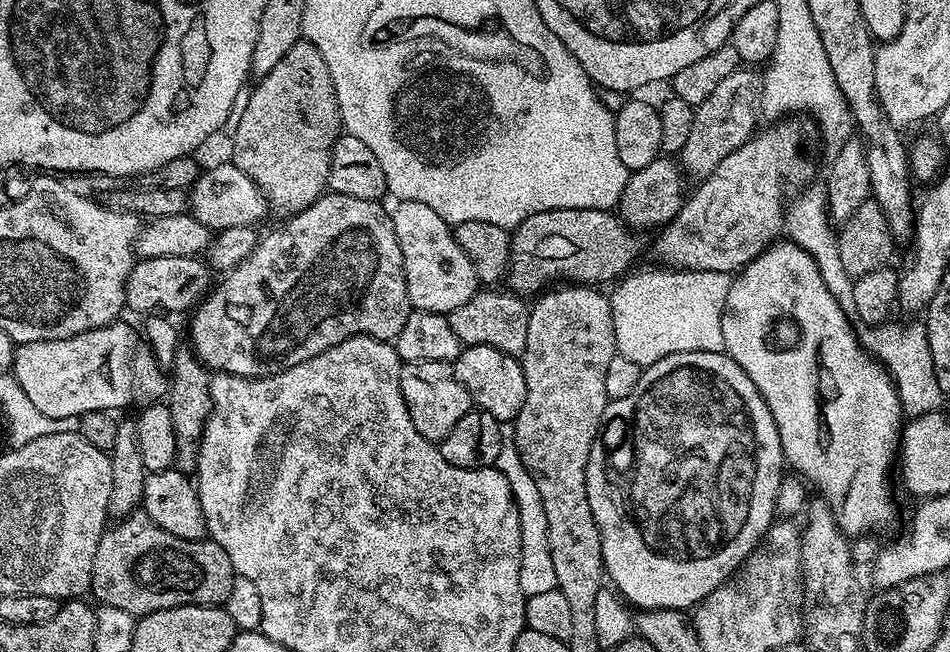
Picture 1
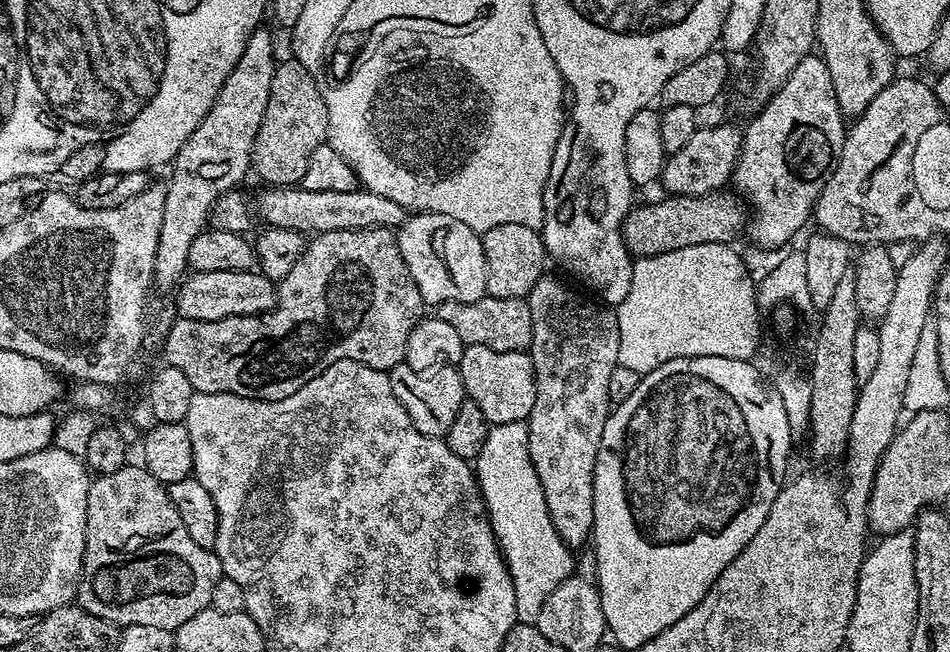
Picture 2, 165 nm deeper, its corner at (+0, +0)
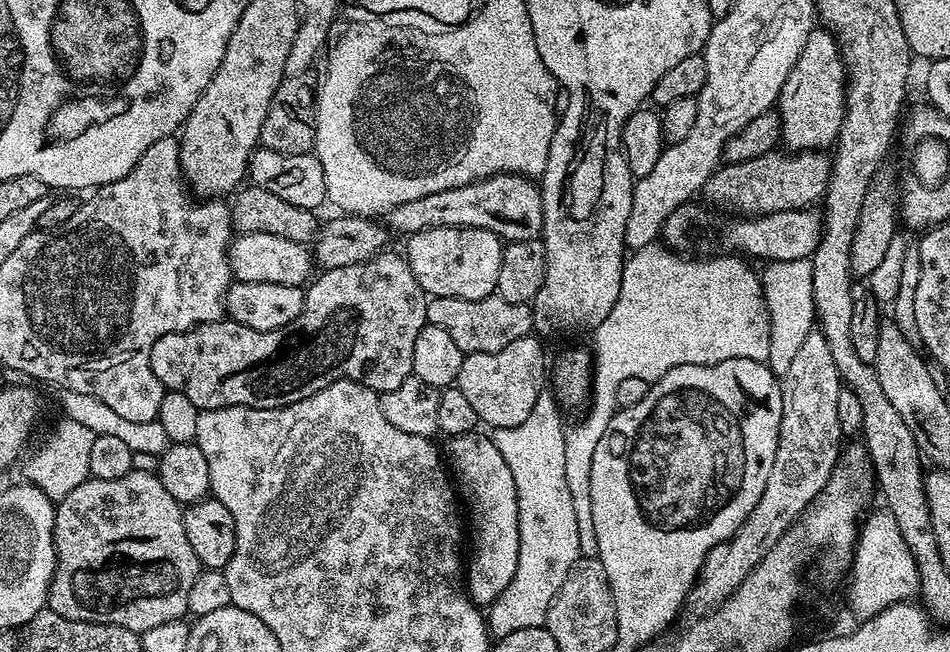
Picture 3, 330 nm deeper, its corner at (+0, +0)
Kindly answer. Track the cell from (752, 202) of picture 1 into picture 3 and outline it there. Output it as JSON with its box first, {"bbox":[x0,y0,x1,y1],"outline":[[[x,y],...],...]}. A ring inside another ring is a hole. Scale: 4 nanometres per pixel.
{"bbox":[778,26,846,153],"outline":[[[823,26],[813,27],[780,91],[778,111],[783,147],[793,153],[831,149],[844,121],[845,91],[846,69],[836,37]]]}

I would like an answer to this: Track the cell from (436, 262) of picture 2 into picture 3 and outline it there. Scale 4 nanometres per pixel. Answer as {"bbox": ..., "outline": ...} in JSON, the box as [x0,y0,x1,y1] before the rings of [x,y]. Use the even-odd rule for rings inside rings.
{"bbox":[406,228,504,298],"outline":[[[439,228],[422,230],[407,237],[406,259],[414,278],[429,297],[486,298],[493,295],[498,282],[498,266],[502,266],[504,244],[490,230],[477,228]]]}

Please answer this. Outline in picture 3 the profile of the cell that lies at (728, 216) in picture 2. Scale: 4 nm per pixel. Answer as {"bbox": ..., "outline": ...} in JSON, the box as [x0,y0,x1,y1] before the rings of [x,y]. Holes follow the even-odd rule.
{"bbox":[702,150,831,216],"outline":[[[773,150],[758,154],[758,158],[746,158],[746,162],[721,163],[716,173],[704,183],[702,196],[716,210],[726,209],[742,216],[764,216],[815,205],[815,201],[823,199],[831,172],[831,159],[823,151],[793,154],[788,150]]]}

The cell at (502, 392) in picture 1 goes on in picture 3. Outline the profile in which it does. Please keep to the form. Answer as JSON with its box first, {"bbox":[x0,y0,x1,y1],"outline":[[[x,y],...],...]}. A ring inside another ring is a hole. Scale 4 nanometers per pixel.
{"bbox":[454,335,546,430],"outline":[[[535,335],[518,338],[518,342],[510,342],[506,350],[494,350],[494,354],[467,354],[462,362],[462,370],[458,370],[454,387],[462,390],[462,394],[478,413],[481,425],[495,430],[506,426],[518,426],[530,410],[534,410],[534,402],[538,402],[541,392],[546,388],[546,360],[544,364],[544,348]]]}

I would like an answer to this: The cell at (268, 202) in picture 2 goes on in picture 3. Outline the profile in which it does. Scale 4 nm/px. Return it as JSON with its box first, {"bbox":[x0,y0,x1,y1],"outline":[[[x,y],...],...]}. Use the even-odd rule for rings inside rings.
{"bbox":[386,172,544,242],"outline":[[[499,172],[497,176],[466,186],[454,186],[454,190],[438,190],[438,194],[425,194],[423,198],[414,198],[414,202],[402,202],[402,206],[394,206],[387,212],[386,224],[393,233],[401,232],[404,238],[422,230],[477,228],[490,230],[504,242],[534,240],[544,230],[540,184],[516,172]]]}

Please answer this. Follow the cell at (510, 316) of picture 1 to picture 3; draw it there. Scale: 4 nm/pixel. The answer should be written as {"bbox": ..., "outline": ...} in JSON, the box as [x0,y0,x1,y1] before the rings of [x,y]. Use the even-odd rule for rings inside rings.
{"bbox":[426,294,534,354],"outline":[[[495,294],[477,300],[433,296],[426,306],[426,318],[438,330],[446,330],[458,350],[465,354],[494,354],[494,350],[506,350],[510,342],[518,342],[518,338],[534,332],[529,305],[506,302],[506,298]]]}

